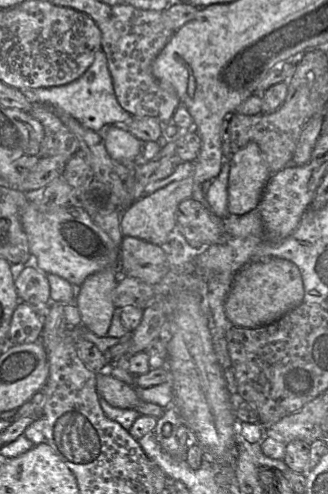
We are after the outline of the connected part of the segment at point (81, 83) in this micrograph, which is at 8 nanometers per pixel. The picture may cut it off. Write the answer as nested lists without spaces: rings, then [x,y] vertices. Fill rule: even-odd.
[[[102,49],[98,50],[92,64],[76,80],[60,86],[26,88],[20,91],[32,103],[50,105],[55,109],[68,113],[84,127],[96,132],[100,131],[103,125],[115,124],[124,126],[132,117],[131,114],[121,107],[116,98],[107,57]]]

